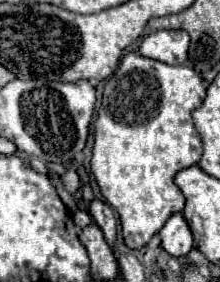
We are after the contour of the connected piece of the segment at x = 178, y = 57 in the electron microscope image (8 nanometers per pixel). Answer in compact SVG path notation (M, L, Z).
M155 31L147 35L141 43L139 53L149 59L163 61L167 65L181 65L187 59L189 33L179 31Z

